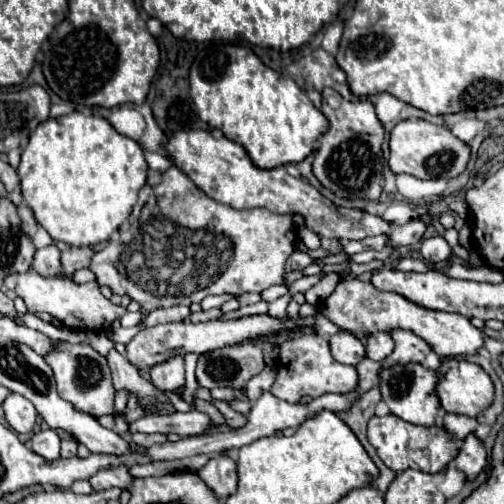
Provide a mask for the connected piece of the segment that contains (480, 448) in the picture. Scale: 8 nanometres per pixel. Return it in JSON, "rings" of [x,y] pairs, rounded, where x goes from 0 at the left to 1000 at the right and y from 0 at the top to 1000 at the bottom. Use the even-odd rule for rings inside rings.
{"rings":[[[931,859],[919,871],[911,899],[903,907],[903,919],[907,919],[907,931],[927,942],[927,950],[938,950],[958,935],[958,927],[966,923],[966,895],[958,875],[950,875],[942,859]]]}

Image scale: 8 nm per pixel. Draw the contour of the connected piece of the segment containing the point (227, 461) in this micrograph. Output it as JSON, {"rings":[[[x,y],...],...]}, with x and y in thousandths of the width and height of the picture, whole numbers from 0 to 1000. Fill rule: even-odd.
{"rings":[[[454,903],[419,907],[391,938],[435,990],[454,986],[470,970],[470,923]]]}

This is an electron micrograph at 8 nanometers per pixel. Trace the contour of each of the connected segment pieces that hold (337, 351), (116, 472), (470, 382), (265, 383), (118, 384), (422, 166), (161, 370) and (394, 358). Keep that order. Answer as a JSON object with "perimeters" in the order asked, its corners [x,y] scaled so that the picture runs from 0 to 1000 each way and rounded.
{"perimeters":[[[[673,657],[669,665],[657,669],[653,677],[657,700],[673,720],[685,724],[708,724],[724,708],[724,685],[696,661]]],[[[236,923],[236,931],[196,931],[196,938],[188,938],[188,946],[177,950],[185,970],[220,970],[220,966],[236,966],[236,970],[252,970],[260,966],[260,938],[252,923]]],[[[887,708],[875,716],[871,732],[867,732],[867,764],[863,764],[863,780],[867,792],[875,800],[875,808],[887,819],[911,819],[911,823],[931,823],[942,827],[950,815],[958,815],[966,804],[974,804],[978,796],[978,780],[982,768],[970,752],[970,744],[942,720],[931,720],[923,712],[899,712]]],[[[528,726],[522,736],[494,754],[488,784],[498,798],[506,798],[514,782],[534,776],[548,750],[548,732]]],[[[220,692],[212,700],[212,716],[216,716],[220,740],[224,740],[224,764],[228,764],[232,776],[252,772],[252,776],[276,784],[276,796],[280,796],[284,808],[292,808],[304,796],[331,796],[331,788],[323,780],[315,780],[296,756],[288,756],[276,744],[268,724],[260,724],[248,704]]],[[[843,236],[792,240],[772,272],[772,331],[780,343],[808,343],[827,355],[903,355],[911,351],[935,312],[927,284],[907,276],[887,252],[851,244]]],[[[339,708],[339,716],[323,716],[323,724],[304,724],[296,740],[308,768],[323,776],[343,776],[367,760],[363,708]]],[[[804,653],[776,657],[776,669],[784,677],[784,696],[764,712],[760,728],[776,724],[804,724],[804,720],[835,720],[847,700],[855,700],[855,688],[827,665]]]]}

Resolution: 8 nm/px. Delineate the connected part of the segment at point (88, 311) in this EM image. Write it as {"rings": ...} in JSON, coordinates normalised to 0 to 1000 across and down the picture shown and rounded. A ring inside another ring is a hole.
{"rings":[[[58,534],[54,542],[30,542],[14,546],[6,554],[6,565],[22,577],[30,577],[54,605],[58,621],[97,621],[109,633],[117,633],[133,653],[141,657],[212,657],[228,633],[240,633],[248,621],[244,609],[224,605],[216,593],[208,593],[196,577],[196,565],[188,558],[153,565],[141,554],[129,550],[85,550]]]}

